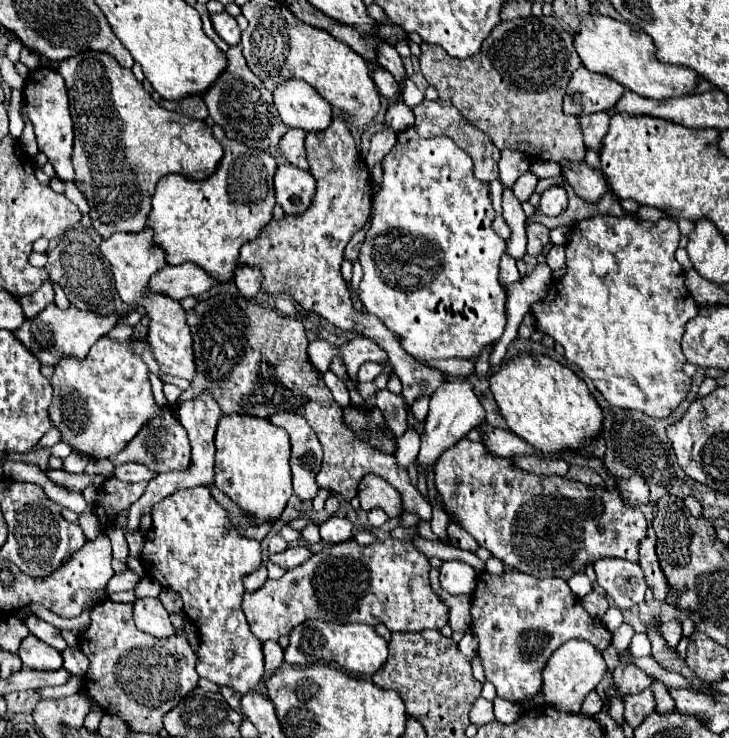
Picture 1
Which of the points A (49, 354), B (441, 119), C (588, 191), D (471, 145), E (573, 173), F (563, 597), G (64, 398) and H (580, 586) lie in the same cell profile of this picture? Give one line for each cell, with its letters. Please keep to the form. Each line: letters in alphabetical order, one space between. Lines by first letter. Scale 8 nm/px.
A
B D
C E
F
G
H

